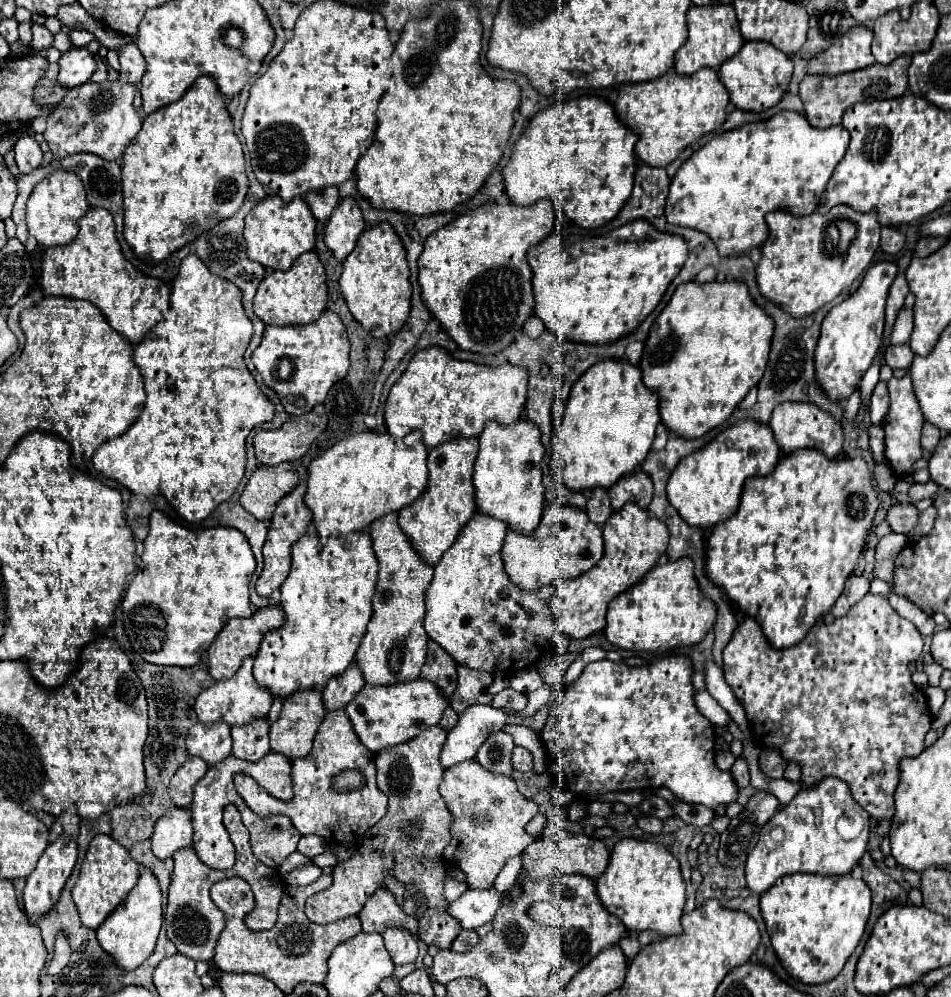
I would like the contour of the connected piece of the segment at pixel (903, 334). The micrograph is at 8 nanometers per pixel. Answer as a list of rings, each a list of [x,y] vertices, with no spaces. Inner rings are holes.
[[[902,307],[898,313],[890,341],[892,341],[892,345],[904,345],[910,341],[910,335],[912,335],[912,309]]]

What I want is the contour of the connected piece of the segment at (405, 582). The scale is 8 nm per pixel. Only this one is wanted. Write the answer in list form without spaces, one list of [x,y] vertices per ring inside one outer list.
[[[388,513],[370,525],[370,535],[374,541],[374,553],[380,563],[374,611],[368,623],[368,631],[360,641],[356,663],[368,683],[392,685],[408,679],[418,679],[422,665],[426,661],[428,635],[424,631],[424,591],[428,589],[434,567],[424,563],[424,559],[414,549],[412,541],[398,525],[398,513]]]

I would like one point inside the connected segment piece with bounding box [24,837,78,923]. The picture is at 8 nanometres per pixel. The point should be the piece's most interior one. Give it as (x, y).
(43, 886)

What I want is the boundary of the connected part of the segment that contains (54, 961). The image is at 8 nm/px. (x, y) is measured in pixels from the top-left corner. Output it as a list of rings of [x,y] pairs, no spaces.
[[[58,933],[56,935],[56,945],[54,945],[54,955],[48,963],[48,975],[60,975],[60,971],[68,965],[70,961],[70,955],[72,955],[72,949],[70,949],[70,943],[68,943],[68,935]]]

